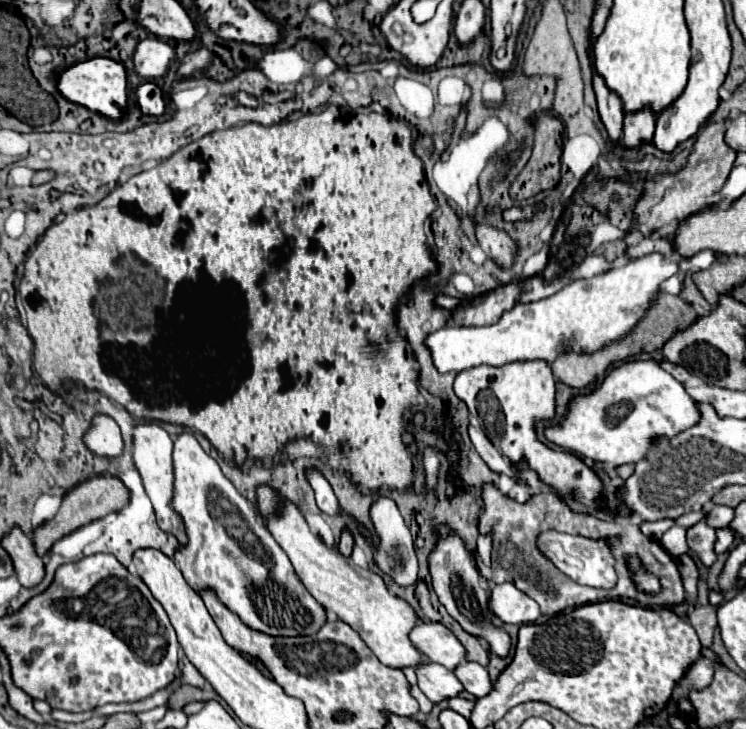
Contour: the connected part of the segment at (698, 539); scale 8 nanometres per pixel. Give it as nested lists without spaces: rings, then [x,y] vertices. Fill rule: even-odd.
[[[704,520],[694,524],[688,530],[688,546],[696,548],[696,556],[700,558],[700,562],[706,568],[710,568],[718,558],[716,552],[714,552],[714,542],[716,542],[716,532]]]

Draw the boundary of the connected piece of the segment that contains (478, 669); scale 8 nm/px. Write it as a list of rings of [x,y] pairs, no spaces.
[[[466,662],[460,664],[454,674],[458,676],[458,680],[464,684],[464,688],[476,696],[476,698],[484,698],[486,694],[490,694],[494,690],[494,682],[488,676],[488,670],[476,662]]]

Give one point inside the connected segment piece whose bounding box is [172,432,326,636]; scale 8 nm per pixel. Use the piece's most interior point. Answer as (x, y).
(228, 550)

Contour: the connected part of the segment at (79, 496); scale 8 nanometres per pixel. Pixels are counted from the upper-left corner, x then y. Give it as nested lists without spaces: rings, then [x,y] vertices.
[[[92,476],[92,478],[84,480],[82,484],[74,486],[64,496],[58,514],[50,522],[46,522],[46,524],[42,524],[42,526],[38,526],[34,530],[34,546],[36,546],[36,552],[40,556],[44,556],[52,548],[52,544],[56,540],[60,540],[62,536],[66,536],[70,532],[74,532],[76,528],[80,528],[84,524],[90,524],[90,522],[94,522],[98,518],[104,518],[110,512],[120,510],[124,504],[128,504],[128,500],[130,500],[130,494],[126,492],[126,486],[122,484],[120,478],[112,478],[112,476]]]

